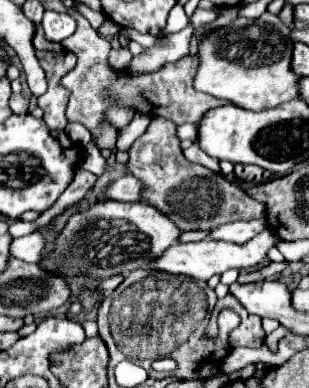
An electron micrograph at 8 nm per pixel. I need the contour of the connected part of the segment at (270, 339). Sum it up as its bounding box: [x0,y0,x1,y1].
[264,326,290,352]

